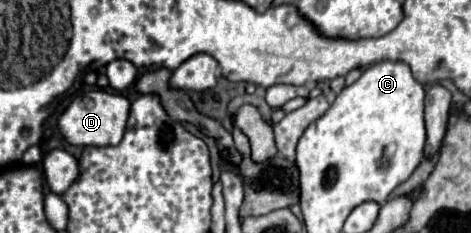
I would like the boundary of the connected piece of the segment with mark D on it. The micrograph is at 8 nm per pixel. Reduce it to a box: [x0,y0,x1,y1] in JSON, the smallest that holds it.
[58,89,130,147]

